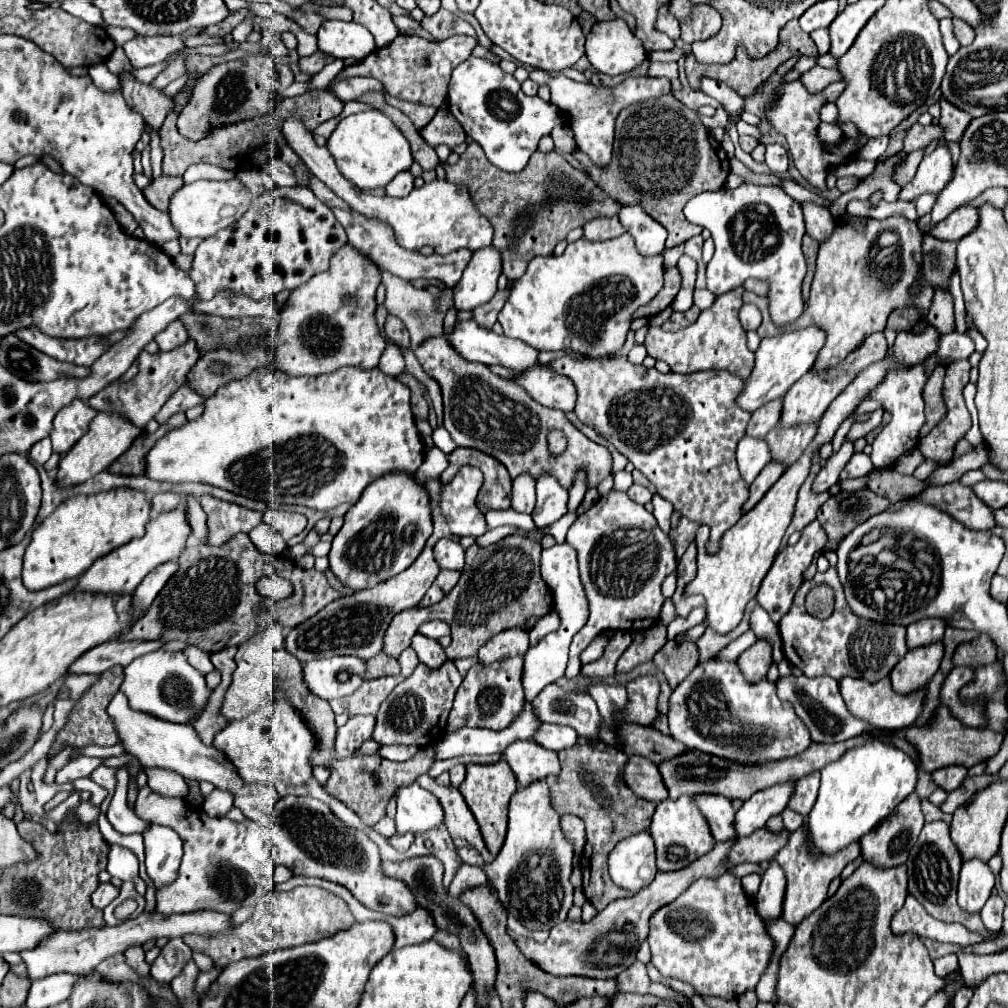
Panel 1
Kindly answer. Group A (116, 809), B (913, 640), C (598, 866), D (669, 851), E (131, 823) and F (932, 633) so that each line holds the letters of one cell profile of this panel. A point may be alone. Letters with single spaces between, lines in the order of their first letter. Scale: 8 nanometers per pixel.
A E
B F
C
D

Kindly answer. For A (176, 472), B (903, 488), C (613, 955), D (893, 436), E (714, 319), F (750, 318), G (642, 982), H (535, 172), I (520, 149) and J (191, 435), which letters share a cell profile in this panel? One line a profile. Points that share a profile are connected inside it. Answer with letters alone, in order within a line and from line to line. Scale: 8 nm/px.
A J
B
C
D
E
F
G
H
I

